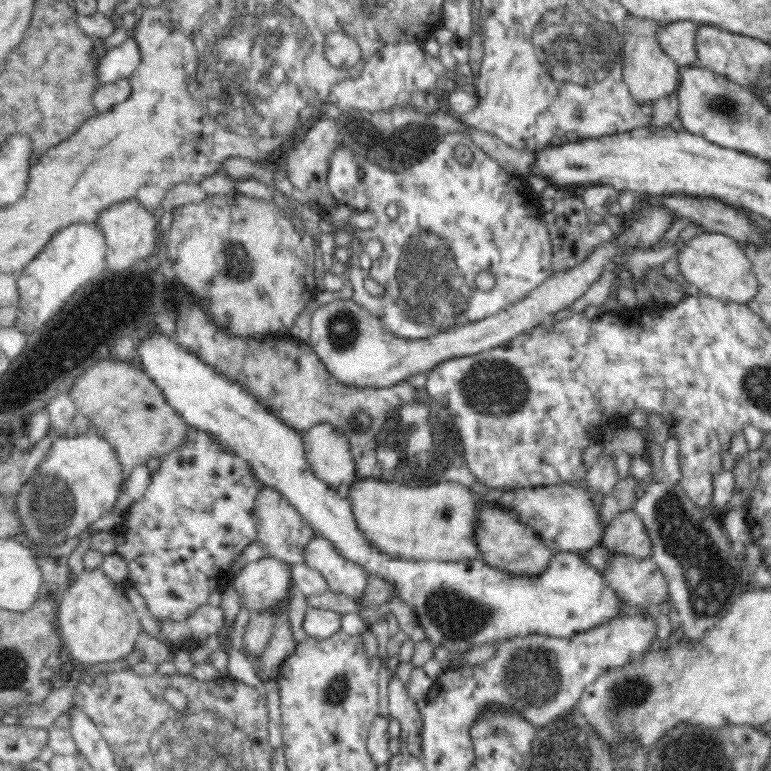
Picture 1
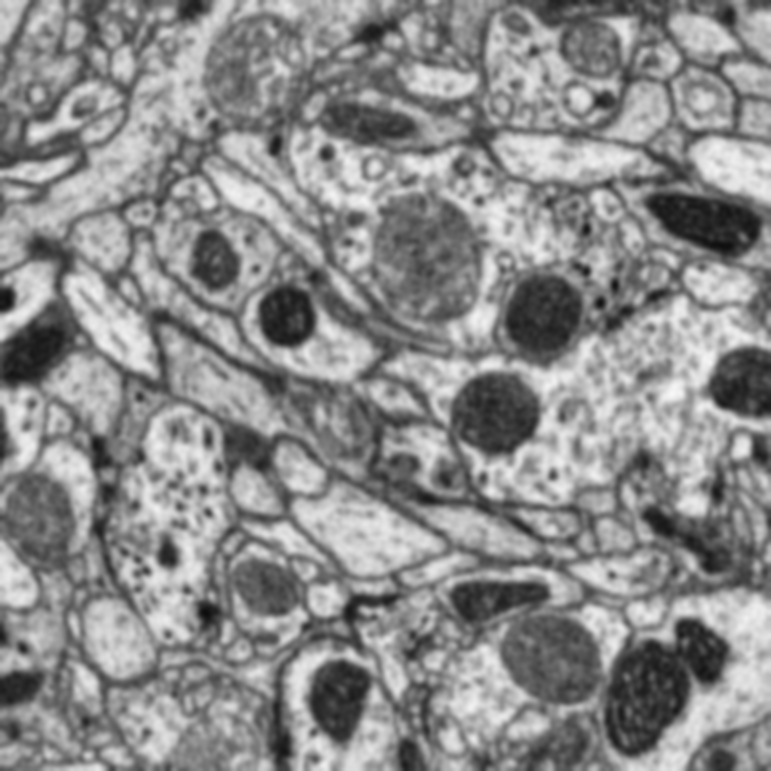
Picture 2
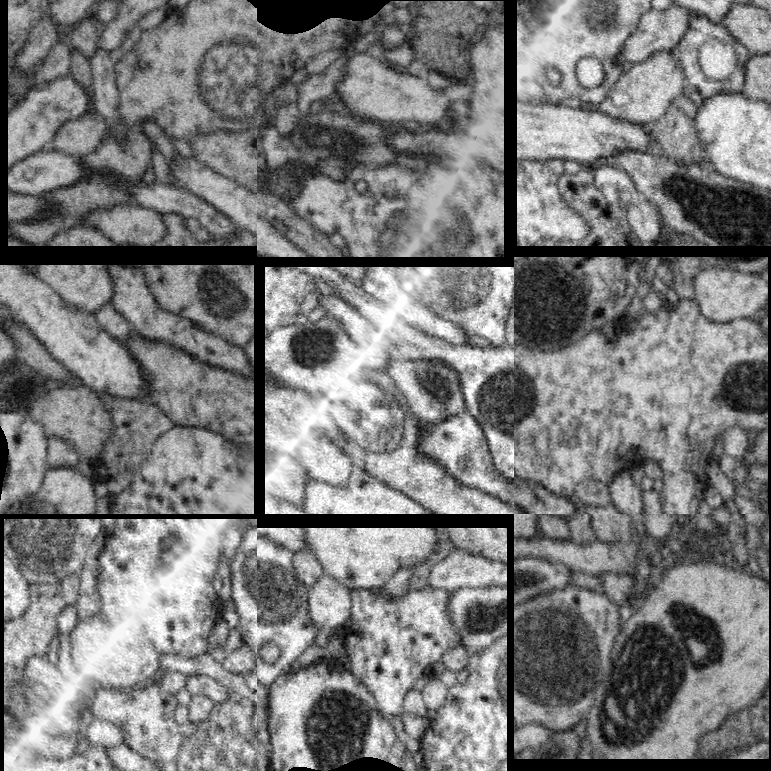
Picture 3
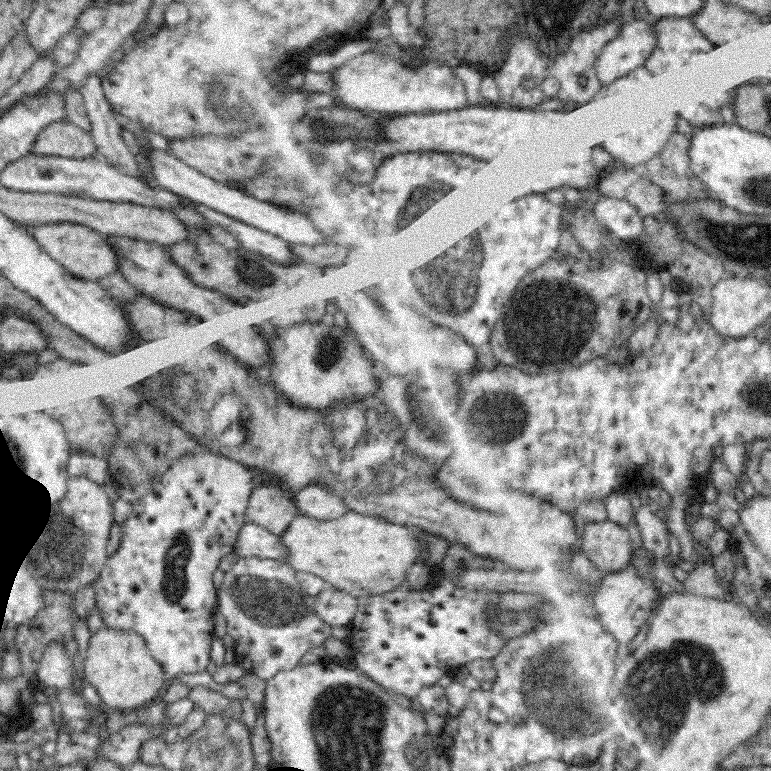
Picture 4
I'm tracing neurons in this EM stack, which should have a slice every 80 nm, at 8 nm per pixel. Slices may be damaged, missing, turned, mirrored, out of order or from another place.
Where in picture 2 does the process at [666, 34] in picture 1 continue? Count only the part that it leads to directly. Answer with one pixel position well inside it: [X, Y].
[662, 61]

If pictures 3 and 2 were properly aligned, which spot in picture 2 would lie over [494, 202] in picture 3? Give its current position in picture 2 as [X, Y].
[501, 212]

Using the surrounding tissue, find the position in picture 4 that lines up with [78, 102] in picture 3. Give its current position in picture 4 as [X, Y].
[64, 107]

